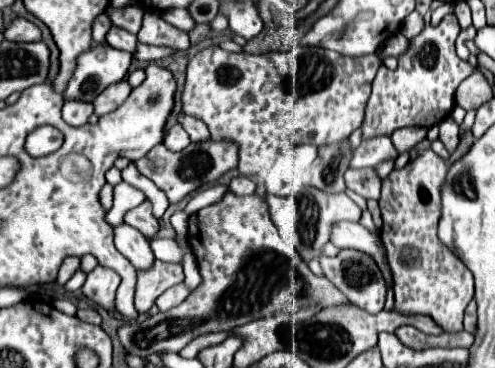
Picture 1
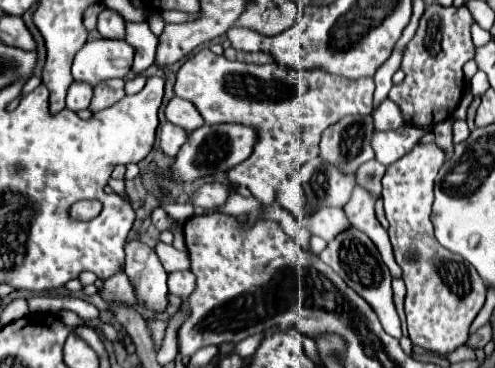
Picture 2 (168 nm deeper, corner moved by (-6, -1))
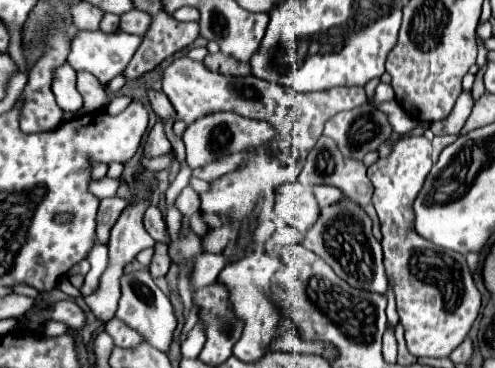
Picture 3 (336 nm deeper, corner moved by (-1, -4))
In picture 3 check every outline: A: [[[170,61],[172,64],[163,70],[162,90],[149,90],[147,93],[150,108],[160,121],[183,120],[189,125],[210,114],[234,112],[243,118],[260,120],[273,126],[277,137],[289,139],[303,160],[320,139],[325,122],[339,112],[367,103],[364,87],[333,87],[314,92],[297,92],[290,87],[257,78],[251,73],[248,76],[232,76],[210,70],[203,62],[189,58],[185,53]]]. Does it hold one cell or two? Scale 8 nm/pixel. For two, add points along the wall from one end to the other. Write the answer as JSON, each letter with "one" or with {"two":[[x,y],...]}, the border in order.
{"A":{"two":[[162,90],[171,105],[178,119]]}}

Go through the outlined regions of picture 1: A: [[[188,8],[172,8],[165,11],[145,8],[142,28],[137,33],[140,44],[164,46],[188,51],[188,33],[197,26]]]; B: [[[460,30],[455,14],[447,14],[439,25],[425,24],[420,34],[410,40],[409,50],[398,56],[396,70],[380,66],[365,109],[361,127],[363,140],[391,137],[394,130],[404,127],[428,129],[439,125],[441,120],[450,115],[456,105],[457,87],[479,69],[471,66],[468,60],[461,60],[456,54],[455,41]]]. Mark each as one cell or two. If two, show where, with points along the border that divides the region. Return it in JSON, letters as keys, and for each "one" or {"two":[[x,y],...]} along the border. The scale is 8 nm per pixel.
{"A":{"two":[[160,11],[159,14],[167,22],[187,33]]},"B":"one"}

